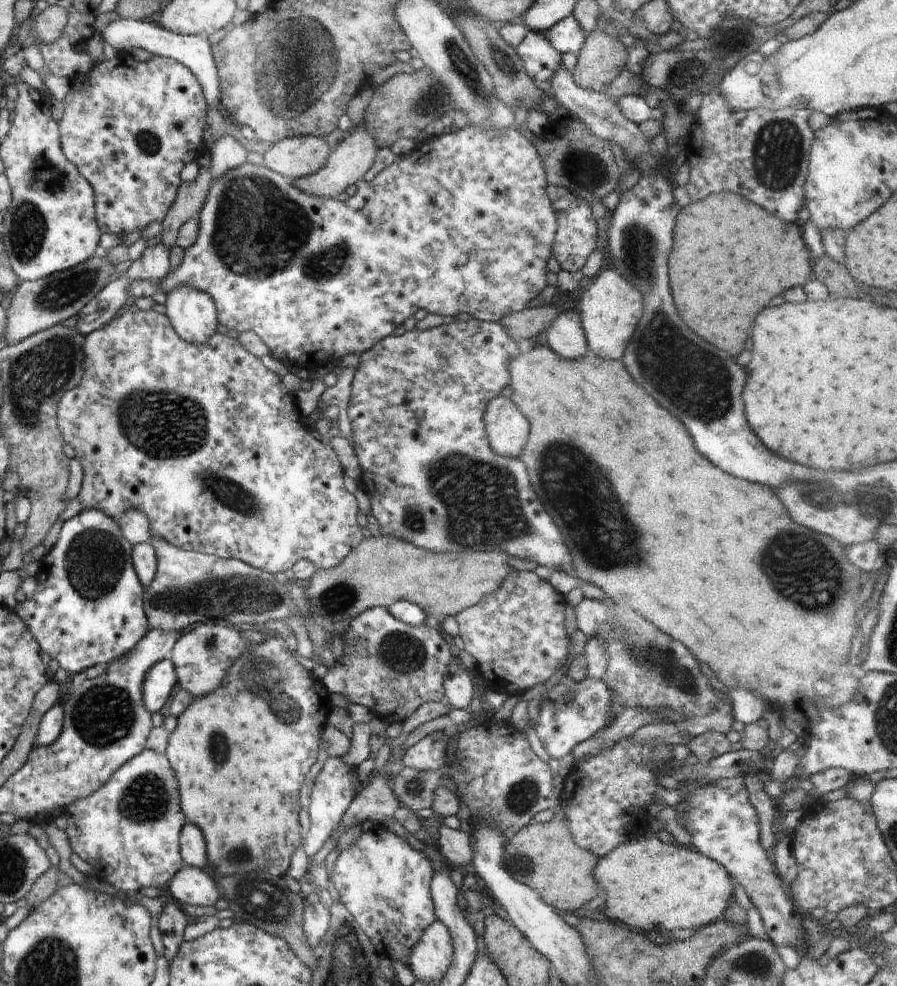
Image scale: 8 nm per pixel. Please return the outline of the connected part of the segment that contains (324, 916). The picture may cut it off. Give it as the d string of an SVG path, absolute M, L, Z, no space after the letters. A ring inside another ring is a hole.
M322 902L305 906L302 920L302 932L310 948L319 953L320 943L324 940L331 920L330 912Z

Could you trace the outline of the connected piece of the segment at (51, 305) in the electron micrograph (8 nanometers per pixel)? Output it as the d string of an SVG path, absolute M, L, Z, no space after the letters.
M102 252L100 257L94 256L94 259L86 260L85 263L78 264L70 270L61 271L51 276L40 278L40 280L24 280L17 289L10 295L12 302L6 310L6 326L4 326L4 340L8 345L18 343L25 340L28 336L36 332L51 328L56 324L61 324L71 316L79 315L80 310L92 298L97 297L98 292L105 288L110 282L110 274L117 272L115 266L108 264L108 260L103 257L105 252Z

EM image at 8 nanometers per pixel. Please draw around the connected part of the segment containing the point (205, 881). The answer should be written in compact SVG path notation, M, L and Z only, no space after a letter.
M196 866L182 868L172 884L170 894L181 906L191 904L196 907L215 906L222 896L213 875Z

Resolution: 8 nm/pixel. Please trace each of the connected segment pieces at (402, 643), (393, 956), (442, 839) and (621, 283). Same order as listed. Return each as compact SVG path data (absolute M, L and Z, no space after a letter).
M373 607L359 613L349 622L350 626L343 633L344 639L351 642L361 642L362 654L354 654L352 658L342 656L335 664L329 666L329 672L321 679L330 694L339 694L354 704L368 708L372 715L396 722L404 722L422 704L438 702L445 699L442 680L448 664L454 659L449 645L437 629L423 623L421 626L411 626L390 615L383 607Z
M380 823L371 832L362 833L347 850L342 850L329 876L340 895L340 902L368 936L377 953L393 962L400 960L407 964L416 940L420 940L428 924L437 918L431 898L434 874L424 852L412 848Z
M448 826L438 829L438 850L450 868L463 868L473 860L471 836L467 829L452 830Z
M613 269L600 270L592 281L594 282L582 293L578 302L579 318L588 349L599 358L622 360L632 334L644 314L644 298L634 284Z

